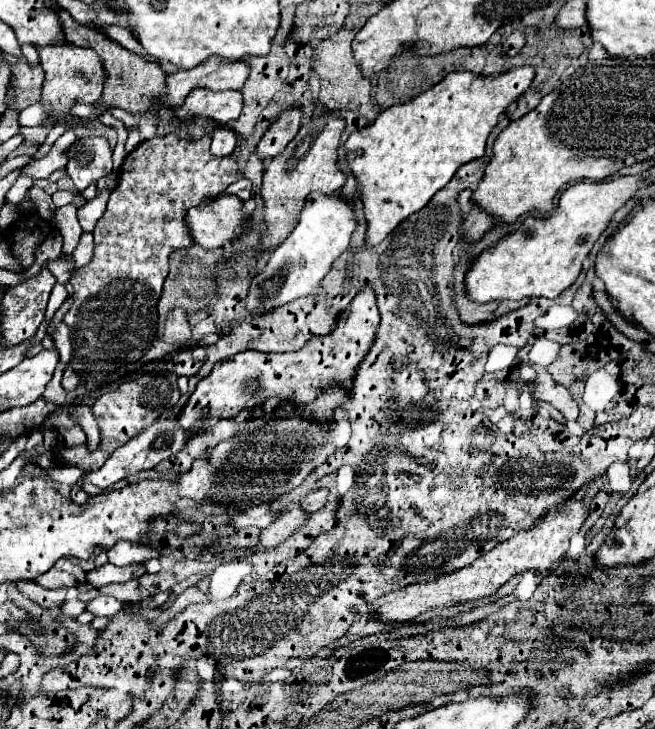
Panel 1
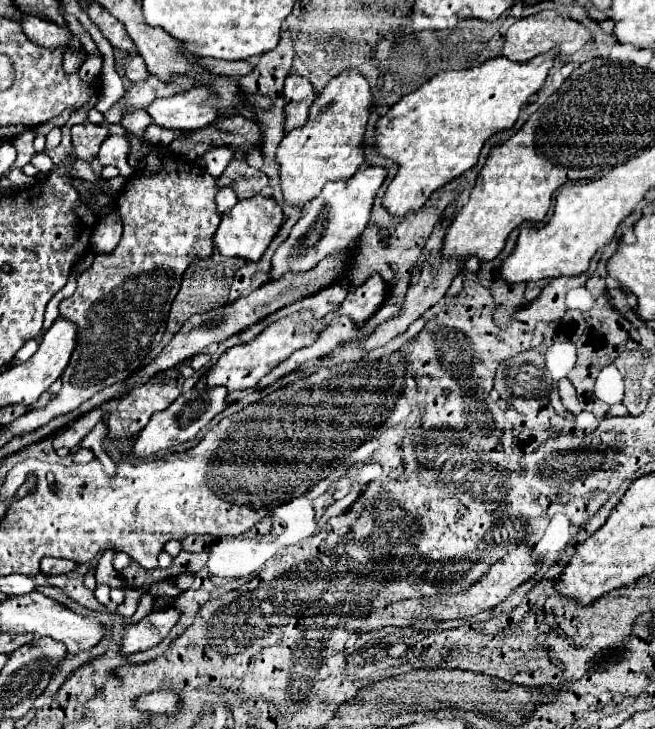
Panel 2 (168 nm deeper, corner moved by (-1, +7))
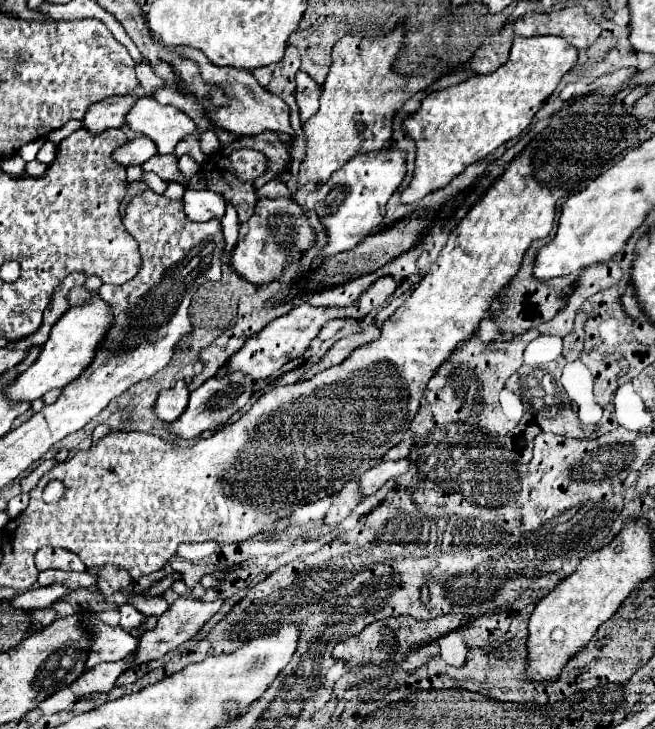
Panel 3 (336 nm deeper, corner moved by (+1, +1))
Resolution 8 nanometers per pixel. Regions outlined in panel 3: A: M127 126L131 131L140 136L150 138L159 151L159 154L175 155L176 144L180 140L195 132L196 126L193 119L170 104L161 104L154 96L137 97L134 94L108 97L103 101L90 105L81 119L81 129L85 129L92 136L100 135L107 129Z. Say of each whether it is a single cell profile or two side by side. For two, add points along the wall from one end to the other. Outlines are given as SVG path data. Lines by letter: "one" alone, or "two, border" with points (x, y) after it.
A: two, border (139, 97), (127, 111), (124, 117), (125, 125)

